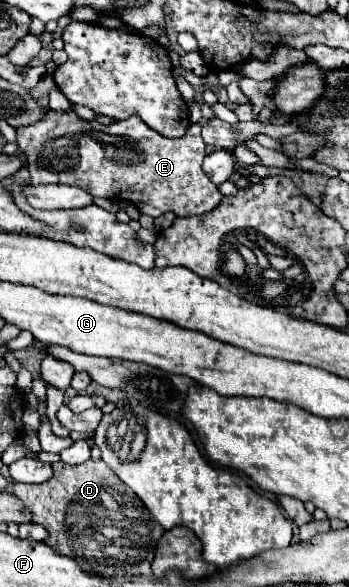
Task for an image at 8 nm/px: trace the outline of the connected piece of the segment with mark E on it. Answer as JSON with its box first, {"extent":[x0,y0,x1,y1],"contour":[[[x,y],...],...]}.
{"extent":[16,112,222,216],"contour":[[[48,112],[40,122],[32,124],[32,128],[28,126],[20,126],[16,130],[16,136],[18,136],[18,146],[20,150],[26,152],[28,156],[28,170],[30,170],[30,184],[70,184],[70,186],[80,186],[84,190],[88,190],[92,196],[96,198],[108,198],[108,200],[124,200],[124,202],[132,202],[140,212],[144,214],[150,214],[150,216],[162,216],[166,212],[174,212],[176,216],[194,216],[194,214],[206,214],[206,212],[212,212],[212,208],[216,208],[220,202],[222,202],[222,192],[218,190],[218,186],[204,174],[202,170],[202,162],[206,158],[206,146],[202,142],[200,136],[184,136],[184,138],[166,138],[158,132],[154,132],[152,128],[148,128],[138,116],[130,116],[126,120],[118,120],[118,122],[112,122],[108,126],[100,124],[100,122],[86,122],[82,118],[78,118],[74,112]]]}

